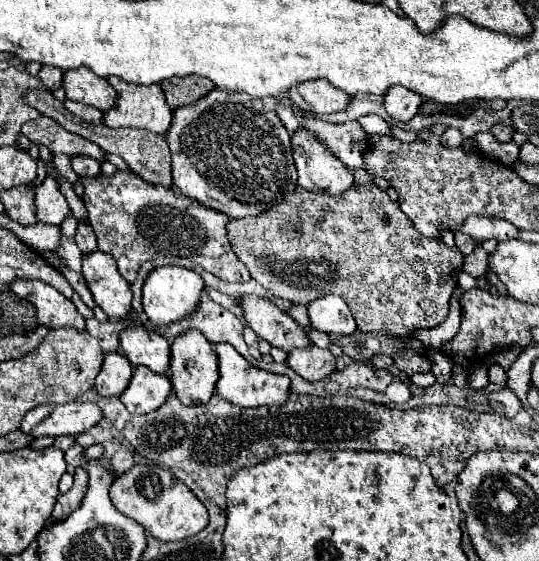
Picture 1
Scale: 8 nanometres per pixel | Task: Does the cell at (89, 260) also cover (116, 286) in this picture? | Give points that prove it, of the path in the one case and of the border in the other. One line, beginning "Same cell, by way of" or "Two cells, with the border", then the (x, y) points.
Same cell, by way of (106, 270)

